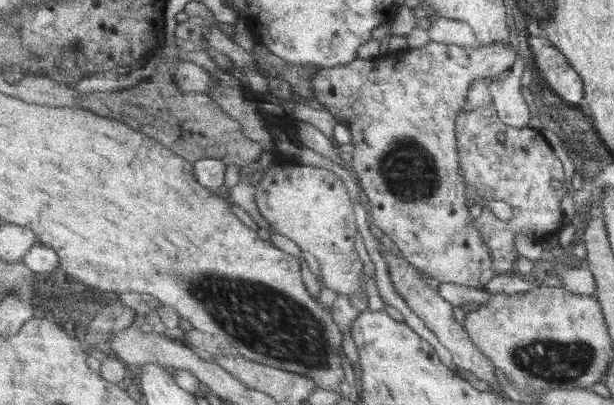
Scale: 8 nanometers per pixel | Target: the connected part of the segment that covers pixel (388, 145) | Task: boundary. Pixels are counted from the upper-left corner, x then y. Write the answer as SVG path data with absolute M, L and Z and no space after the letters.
M432 42L423 48L413 48L401 51L395 59L385 59L376 57L374 59L358 58L348 65L338 65L338 67L322 67L318 77L314 79L314 92L316 98L320 101L330 113L336 115L338 121L352 132L352 144L355 147L353 152L353 162L351 167L357 172L361 185L369 196L372 206L371 215L374 223L380 228L401 250L403 256L411 261L415 267L423 273L439 280L442 283L458 283L472 288L480 288L493 280L496 275L490 250L487 249L486 243L482 239L478 226L475 225L475 219L470 213L466 204L470 197L468 181L464 179L463 162L460 161L460 139L459 139L459 119L464 113L464 105L468 104L468 91L472 88L474 80L484 78L486 80L499 77L506 69L510 69L516 61L516 51L512 44L496 42L488 45L481 45L480 49L472 46L450 45L448 42Z

